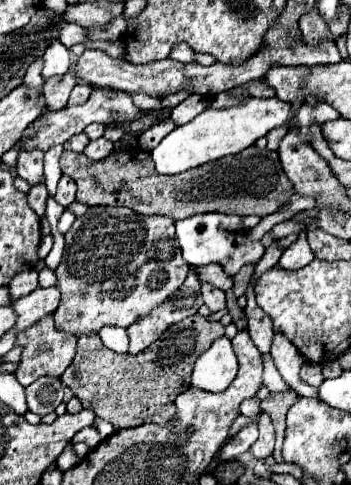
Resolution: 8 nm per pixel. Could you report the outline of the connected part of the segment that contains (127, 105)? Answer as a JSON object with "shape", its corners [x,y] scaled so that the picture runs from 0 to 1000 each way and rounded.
{"shape":[[[271,179],[265,196],[259,196],[259,208],[248,208],[242,216],[219,216],[219,221],[191,221],[191,225],[174,225],[174,229],[134,229],[134,233],[123,233],[105,249],[94,249],[71,266],[71,274],[54,287],[48,303],[71,307],[71,311],[94,311],[94,307],[134,311],[151,299],[185,295],[208,278],[236,274],[236,266],[248,258],[259,258],[259,254],[299,254],[299,258],[316,258],[316,254],[368,254],[368,249],[385,249],[390,241],[402,241],[402,233],[407,229],[379,216],[368,192],[356,192],[356,188],[299,192],[293,179]]]}

